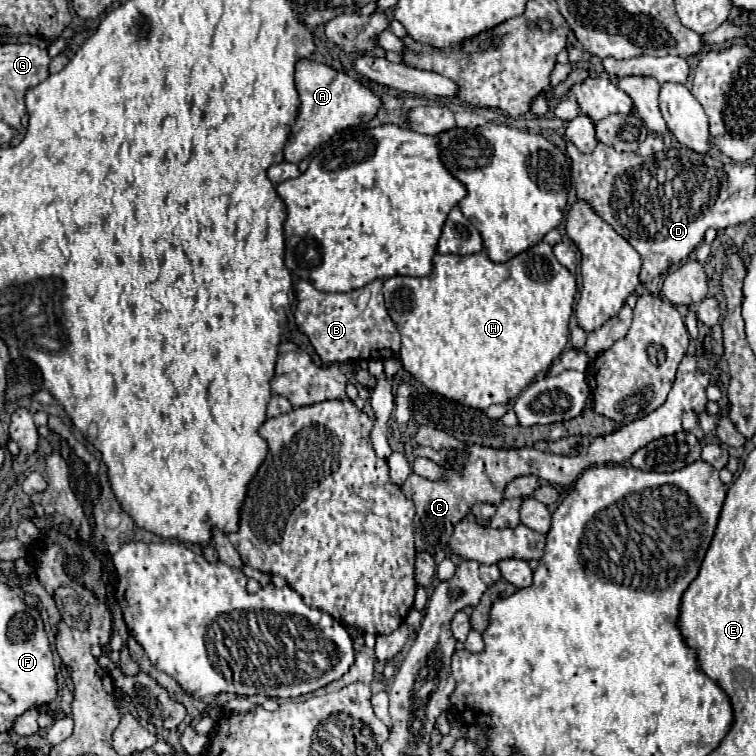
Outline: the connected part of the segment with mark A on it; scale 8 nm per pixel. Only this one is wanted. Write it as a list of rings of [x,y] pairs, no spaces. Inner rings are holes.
[[[299,60],[295,68],[295,84],[299,92],[299,114],[291,128],[291,136],[285,144],[285,160],[301,162],[307,158],[317,146],[327,142],[335,132],[359,126],[361,122],[369,122],[375,118],[379,108],[383,106],[381,98],[375,96],[369,88],[365,88],[359,80],[339,72],[327,64],[319,64],[313,60]]]

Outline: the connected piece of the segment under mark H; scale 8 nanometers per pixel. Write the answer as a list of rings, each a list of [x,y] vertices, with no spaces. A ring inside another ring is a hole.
[[[539,242],[537,246],[533,246],[531,250],[525,250],[521,254],[517,254],[515,258],[511,258],[509,262],[503,264],[495,264],[489,260],[487,252],[481,250],[477,254],[471,256],[457,256],[457,254],[435,254],[433,258],[433,272],[425,278],[411,278],[411,276],[393,276],[387,278],[383,284],[383,294],[385,294],[385,304],[387,304],[387,312],[391,316],[391,320],[395,322],[399,334],[401,334],[401,364],[403,368],[415,378],[419,380],[423,386],[427,386],[429,390],[449,398],[449,400],[457,400],[465,406],[477,408],[477,410],[485,410],[491,404],[507,404],[509,400],[513,400],[515,396],[519,396],[525,386],[529,382],[535,380],[537,374],[545,374],[553,360],[557,360],[567,344],[567,336],[569,336],[569,318],[573,312],[573,302],[575,302],[575,292],[577,292],[577,282],[575,282],[575,274],[569,272],[565,266],[561,266],[557,262],[557,258],[553,256],[553,250],[547,242]]]

